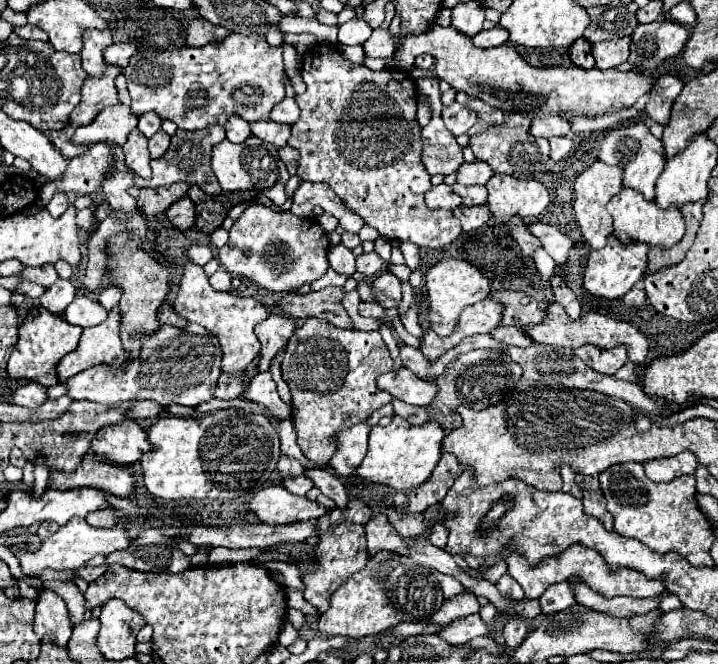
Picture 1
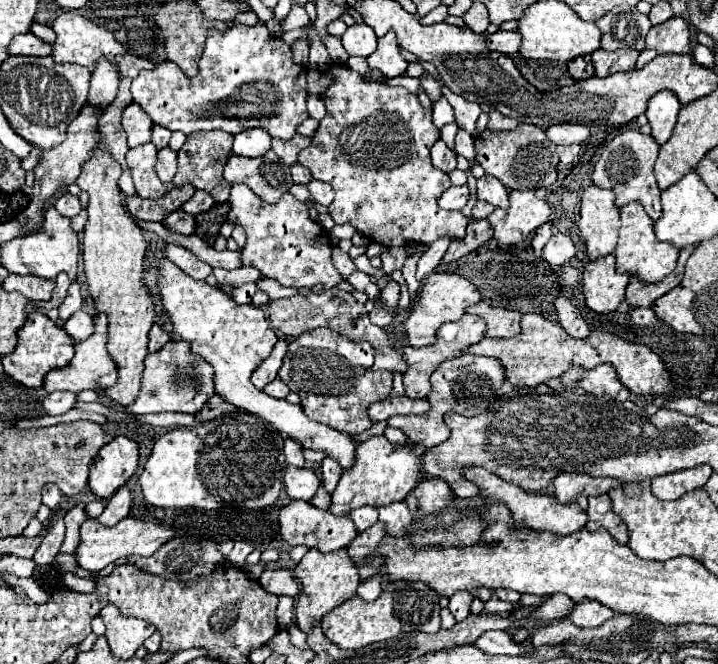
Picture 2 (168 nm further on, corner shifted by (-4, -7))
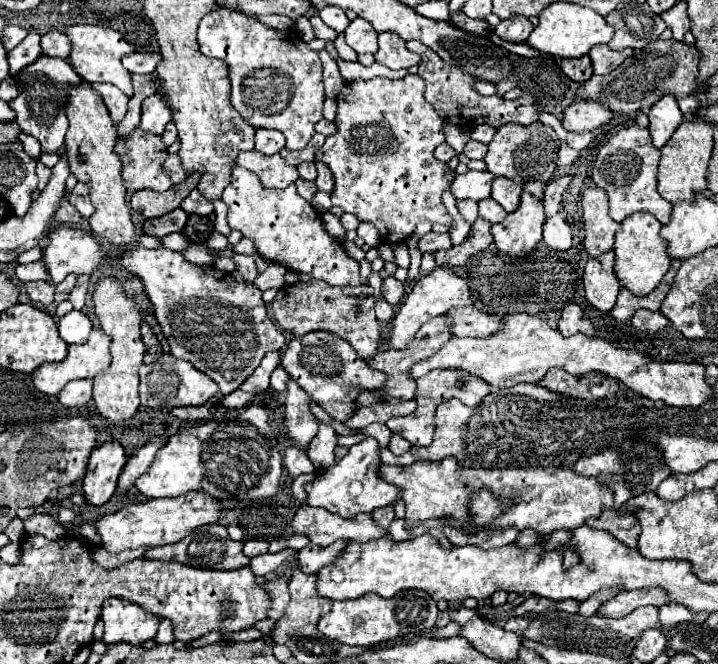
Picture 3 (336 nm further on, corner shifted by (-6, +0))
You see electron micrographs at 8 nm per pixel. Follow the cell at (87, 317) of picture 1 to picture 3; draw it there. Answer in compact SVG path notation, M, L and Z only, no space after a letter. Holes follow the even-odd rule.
M71 310L59 320L59 334L67 344L83 344L91 330L91 320L77 310Z

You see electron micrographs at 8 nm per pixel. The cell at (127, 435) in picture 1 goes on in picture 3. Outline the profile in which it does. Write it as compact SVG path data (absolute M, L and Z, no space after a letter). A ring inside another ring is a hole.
M105 442L93 450L83 478L83 494L89 504L101 506L113 496L125 464L127 454L119 442Z

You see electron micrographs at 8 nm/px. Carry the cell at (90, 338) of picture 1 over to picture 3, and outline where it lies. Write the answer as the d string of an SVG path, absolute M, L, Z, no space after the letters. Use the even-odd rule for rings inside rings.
M93 328L85 344L69 346L65 360L43 364L33 372L35 388L47 396L57 396L61 388L71 380L95 378L97 374L105 372L111 362L109 346L111 338L101 328Z

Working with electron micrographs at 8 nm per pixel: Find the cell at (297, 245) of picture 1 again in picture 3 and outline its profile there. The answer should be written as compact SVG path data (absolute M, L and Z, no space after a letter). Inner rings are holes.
M239 166L233 168L231 178L231 184L223 190L221 196L229 208L229 226L239 230L245 238L253 240L255 250L265 260L279 262L287 270L309 274L311 278L325 280L331 286L361 284L359 264L345 254L343 244L339 240L333 240L325 232L325 224L319 212L297 194L295 184L283 190L265 190L253 172L243 170Z

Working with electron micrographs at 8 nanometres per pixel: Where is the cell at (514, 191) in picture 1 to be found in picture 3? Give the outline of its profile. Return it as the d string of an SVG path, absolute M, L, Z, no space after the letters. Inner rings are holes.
M523 192L519 208L507 214L503 222L493 224L491 232L493 232L497 248L503 254L523 256L531 252L541 240L543 222L545 218L543 218L541 200L537 200L529 192Z

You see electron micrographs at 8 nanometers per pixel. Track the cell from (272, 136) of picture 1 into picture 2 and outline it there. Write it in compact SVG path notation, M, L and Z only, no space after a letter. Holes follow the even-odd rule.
M297 135L297 137L293 137L293 141L277 141L277 139L273 139L273 147L271 147L271 149L273 149L287 165L295 165L299 151L305 149L305 147L309 147L309 145L311 145L309 137Z

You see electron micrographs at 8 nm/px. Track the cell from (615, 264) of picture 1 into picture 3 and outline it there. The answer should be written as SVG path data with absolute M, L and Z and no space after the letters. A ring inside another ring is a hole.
M605 252L597 258L589 258L585 272L583 272L583 284L585 284L585 298L591 306L595 306L601 312L609 312L619 294L619 278L615 278L613 270L613 252Z

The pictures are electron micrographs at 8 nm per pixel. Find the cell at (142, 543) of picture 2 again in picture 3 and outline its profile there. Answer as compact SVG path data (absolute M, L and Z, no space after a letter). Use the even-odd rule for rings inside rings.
M189 492L181 498L159 498L139 504L129 504L115 514L105 514L95 520L95 530L101 536L101 546L109 554L119 554L127 548L155 548L179 542L189 530L203 524L213 524L219 518L219 502L203 492Z

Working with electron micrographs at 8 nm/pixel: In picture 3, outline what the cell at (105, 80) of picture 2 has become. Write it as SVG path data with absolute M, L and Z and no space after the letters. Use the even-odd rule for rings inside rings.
M91 84L95 92L101 94L113 122L121 122L125 112L127 112L127 102L129 98L117 88L117 86L111 86L111 84Z

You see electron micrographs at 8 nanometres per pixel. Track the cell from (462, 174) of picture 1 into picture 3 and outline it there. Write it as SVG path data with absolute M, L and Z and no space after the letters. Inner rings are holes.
M495 177L491 184L491 198L499 202L507 212L517 210L523 186L503 177Z

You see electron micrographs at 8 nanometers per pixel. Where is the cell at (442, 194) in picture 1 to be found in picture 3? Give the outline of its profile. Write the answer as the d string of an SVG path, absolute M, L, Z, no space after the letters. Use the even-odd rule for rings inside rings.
M469 170L463 176L455 176L455 180L451 184L451 194L457 200L461 200L461 198L469 198L469 200L489 198L489 194L491 194L491 180L493 180L491 172Z

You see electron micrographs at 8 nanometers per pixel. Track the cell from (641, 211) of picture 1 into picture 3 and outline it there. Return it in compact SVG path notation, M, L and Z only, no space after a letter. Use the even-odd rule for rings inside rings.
M639 212L639 214L631 214L631 218L625 218L621 226L623 230L615 234L615 246L613 246L615 274L621 286L625 286L631 294L645 296L663 280L667 270L671 268L671 260L667 258L667 242L663 242L663 238L659 236L661 224L655 216L647 212Z

